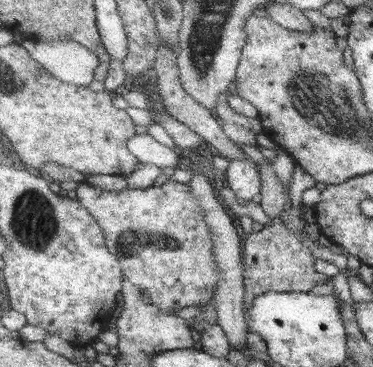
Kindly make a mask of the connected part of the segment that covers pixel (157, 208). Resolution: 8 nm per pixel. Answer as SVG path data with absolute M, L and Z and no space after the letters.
M168 179L161 186L148 189L126 187L120 191L106 191L91 184L80 183L76 188L78 199L94 216L103 229L107 247L119 257L125 279L138 285L151 305L171 314L176 309L208 303L215 297L218 282L222 278L214 250L214 235L206 221L206 213L200 207L200 199L194 195L190 184Z

